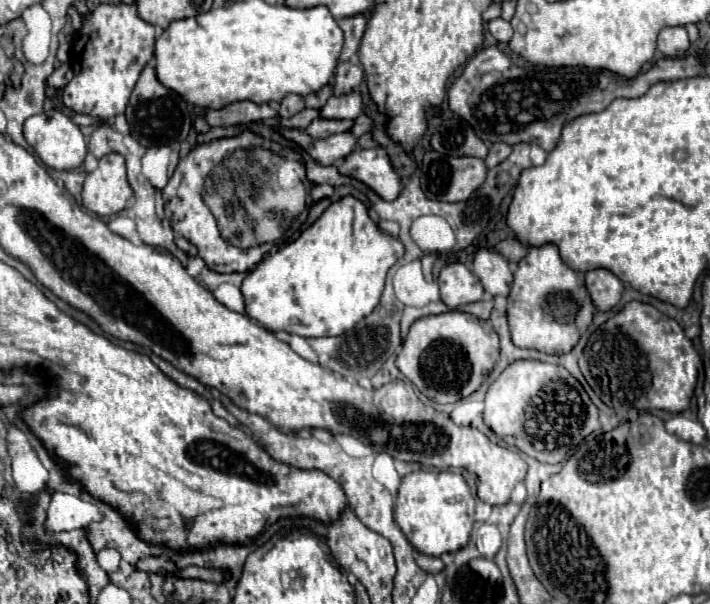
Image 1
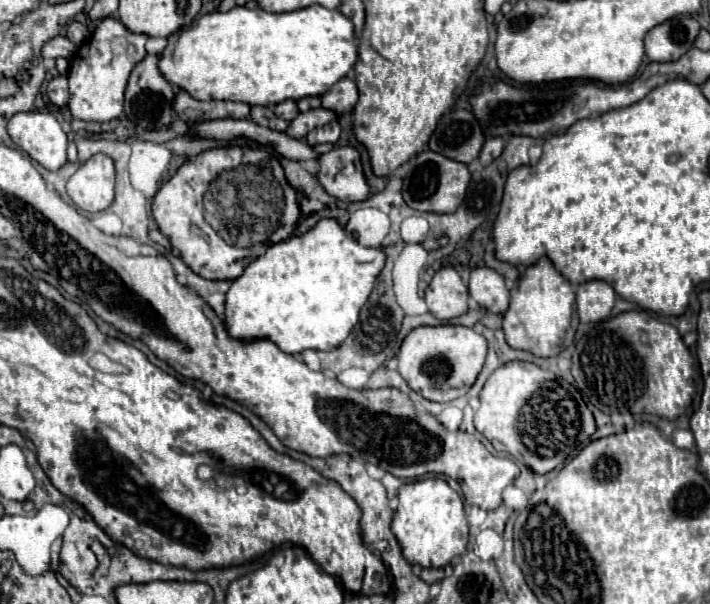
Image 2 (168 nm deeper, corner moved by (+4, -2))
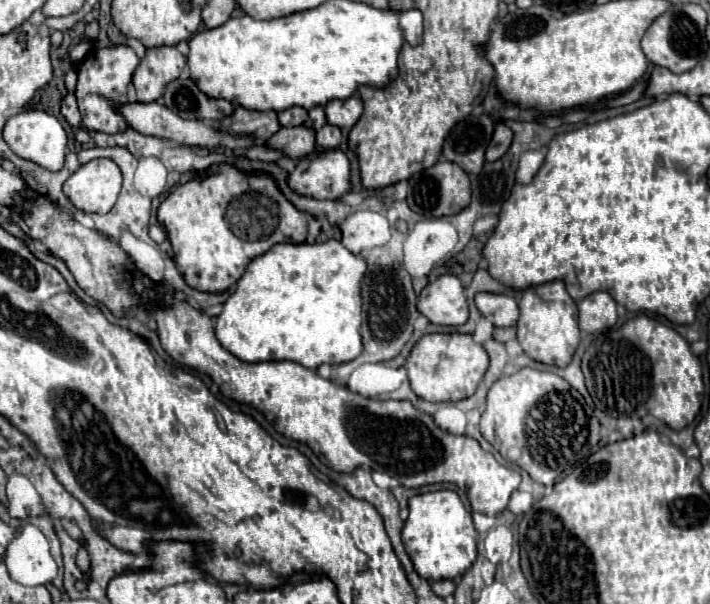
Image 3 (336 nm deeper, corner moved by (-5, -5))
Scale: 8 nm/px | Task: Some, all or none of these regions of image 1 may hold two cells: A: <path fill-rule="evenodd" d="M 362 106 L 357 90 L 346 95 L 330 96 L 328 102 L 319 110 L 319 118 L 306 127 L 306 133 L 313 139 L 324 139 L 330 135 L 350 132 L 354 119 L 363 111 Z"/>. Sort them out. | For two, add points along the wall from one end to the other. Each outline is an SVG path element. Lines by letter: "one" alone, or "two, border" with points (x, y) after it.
A: two, border (319, 118), (346, 118), (353, 120)

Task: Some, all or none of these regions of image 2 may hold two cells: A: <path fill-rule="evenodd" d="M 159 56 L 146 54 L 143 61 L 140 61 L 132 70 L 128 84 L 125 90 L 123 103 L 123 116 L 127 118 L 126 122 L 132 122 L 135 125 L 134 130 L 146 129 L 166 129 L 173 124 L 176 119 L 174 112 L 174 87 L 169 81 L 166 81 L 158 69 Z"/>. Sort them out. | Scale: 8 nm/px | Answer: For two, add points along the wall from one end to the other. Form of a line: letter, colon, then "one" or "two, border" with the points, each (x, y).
A: one

